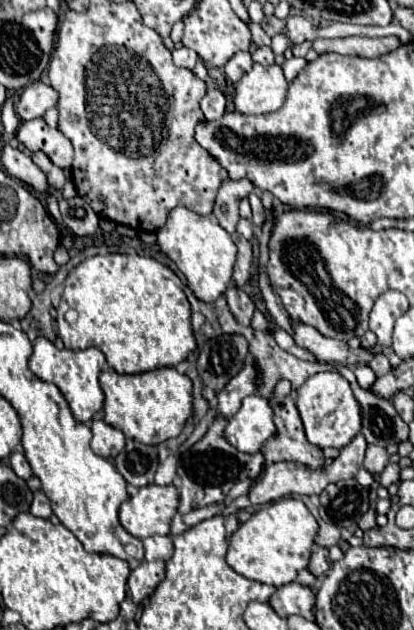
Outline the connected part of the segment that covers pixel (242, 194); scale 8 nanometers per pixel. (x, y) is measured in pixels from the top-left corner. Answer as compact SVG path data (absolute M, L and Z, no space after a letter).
M227 179L221 185L213 213L215 213L217 221L219 221L219 225L227 233L235 233L237 223L239 223L239 201L245 199L253 189L255 187L247 179L241 179L241 181Z

